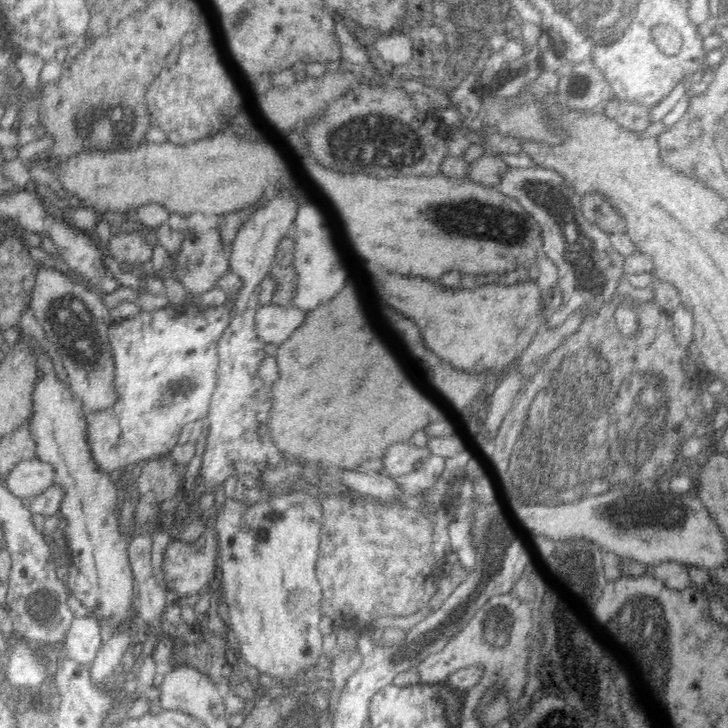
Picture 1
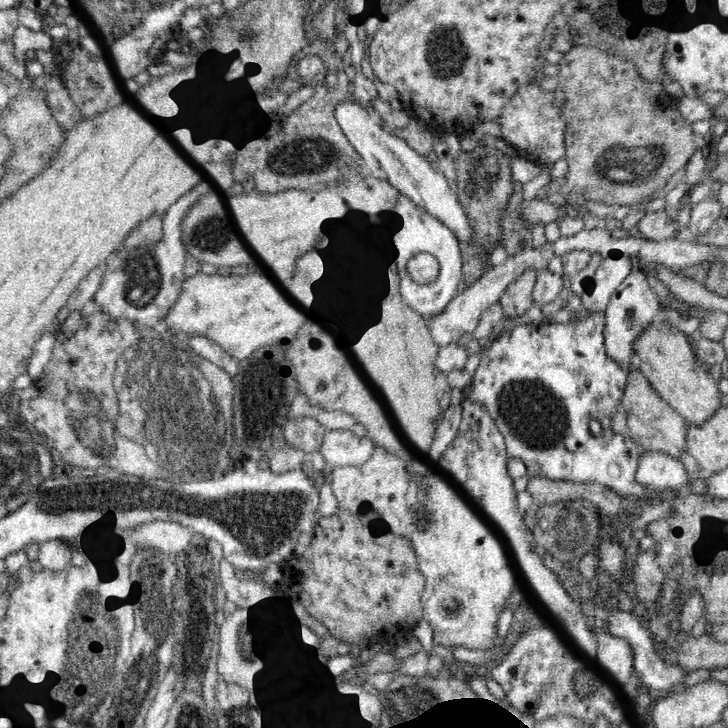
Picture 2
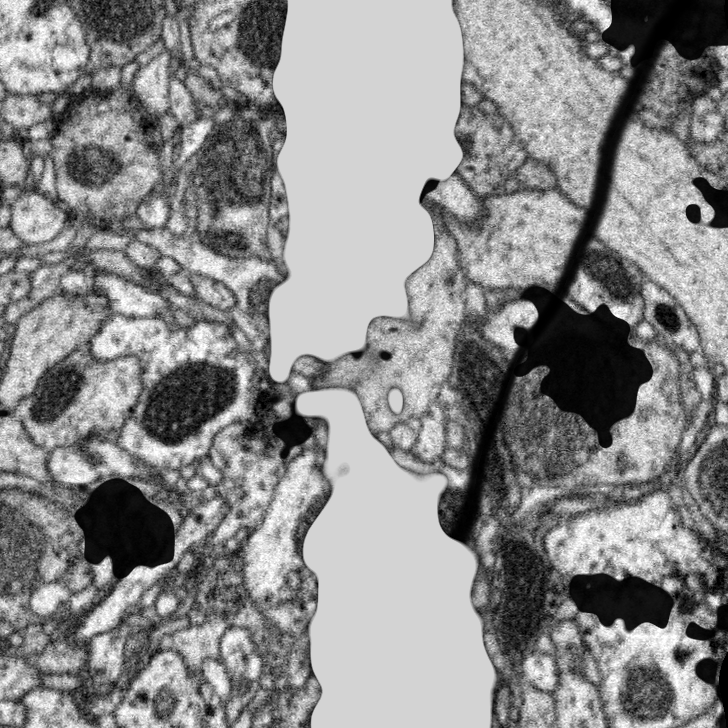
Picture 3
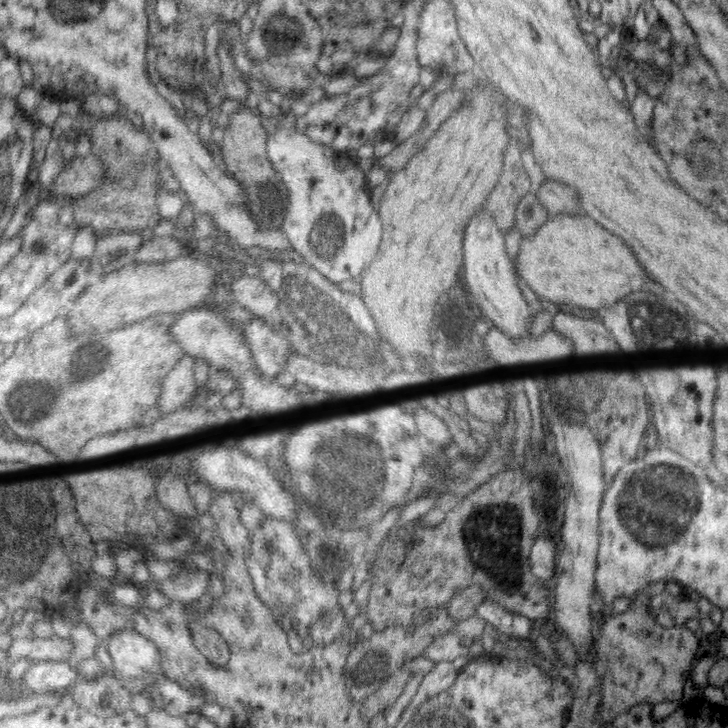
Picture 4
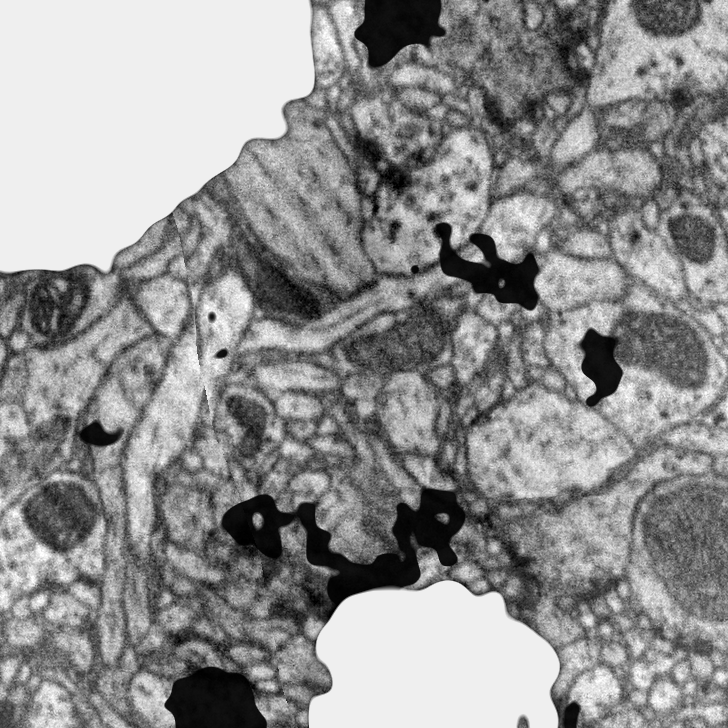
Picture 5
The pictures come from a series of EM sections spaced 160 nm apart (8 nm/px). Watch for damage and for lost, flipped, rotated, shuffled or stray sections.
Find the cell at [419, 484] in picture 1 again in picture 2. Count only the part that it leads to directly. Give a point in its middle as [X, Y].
[469, 563]

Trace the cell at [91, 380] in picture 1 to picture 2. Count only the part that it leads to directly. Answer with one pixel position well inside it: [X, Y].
[630, 307]

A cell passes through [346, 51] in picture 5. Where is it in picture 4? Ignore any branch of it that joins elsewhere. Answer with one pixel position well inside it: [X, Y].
[369, 113]

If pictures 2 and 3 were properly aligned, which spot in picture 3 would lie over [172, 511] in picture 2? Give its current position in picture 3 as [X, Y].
[553, 516]

